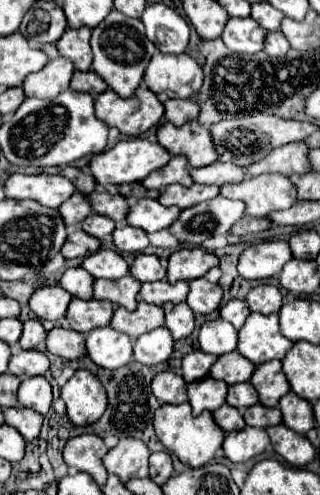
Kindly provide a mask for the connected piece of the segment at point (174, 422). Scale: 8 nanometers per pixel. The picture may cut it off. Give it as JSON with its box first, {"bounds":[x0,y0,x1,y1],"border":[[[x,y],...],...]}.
{"bounds":[153,403,225,467],"border":[[[181,403],[181,405],[161,405],[153,417],[153,427],[159,437],[159,441],[177,455],[177,459],[187,465],[187,467],[203,467],[209,463],[215,455],[215,451],[221,447],[225,433],[221,427],[213,421],[213,415],[209,411],[201,413],[199,417],[191,415],[191,405]]]}

